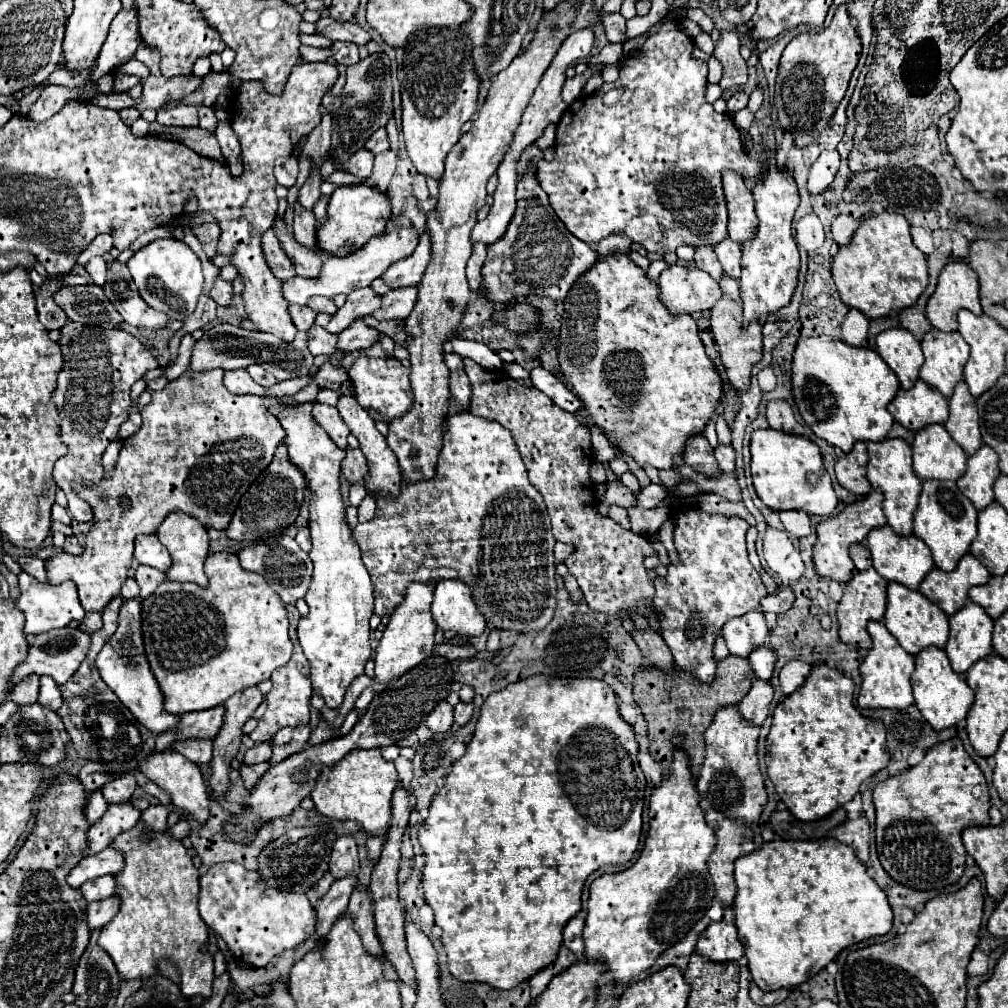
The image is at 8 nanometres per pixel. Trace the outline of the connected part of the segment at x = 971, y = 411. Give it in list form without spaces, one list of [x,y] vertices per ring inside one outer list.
[[[960,381],[948,399],[950,415],[944,427],[952,435],[952,439],[968,453],[972,455],[982,439],[978,429],[978,409],[976,409],[976,397],[970,393],[966,381]]]

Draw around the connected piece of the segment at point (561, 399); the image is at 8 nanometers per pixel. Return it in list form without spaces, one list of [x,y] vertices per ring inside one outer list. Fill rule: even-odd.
[[[534,367],[530,371],[530,379],[532,379],[534,387],[540,389],[542,393],[546,393],[560,409],[570,411],[570,413],[576,413],[576,409],[580,409],[580,401],[576,399],[576,395],[544,367]]]

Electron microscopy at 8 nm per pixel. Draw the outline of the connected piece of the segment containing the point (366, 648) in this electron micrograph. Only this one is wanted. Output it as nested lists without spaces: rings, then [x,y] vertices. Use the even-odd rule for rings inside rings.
[[[282,405],[282,409],[276,409],[276,415],[280,417],[280,423],[286,431],[286,445],[288,445],[288,455],[290,461],[298,467],[302,467],[302,473],[308,479],[308,487],[312,489],[312,499],[310,499],[310,533],[312,533],[312,549],[310,549],[310,559],[314,563],[314,573],[312,573],[312,583],[306,593],[306,603],[310,607],[310,613],[306,617],[300,617],[298,621],[298,639],[302,645],[302,651],[310,663],[310,681],[314,687],[314,693],[320,695],[330,709],[338,709],[344,701],[344,693],[348,685],[352,683],[354,677],[364,673],[364,663],[370,657],[372,649],[368,643],[370,637],[370,617],[374,613],[374,587],[370,581],[370,575],[362,563],[360,549],[352,539],[352,529],[348,529],[344,521],[344,503],[340,497],[340,461],[346,455],[344,449],[336,447],[336,443],[330,441],[330,437],[318,427],[310,413],[310,405],[300,405],[298,409],[288,409]]]

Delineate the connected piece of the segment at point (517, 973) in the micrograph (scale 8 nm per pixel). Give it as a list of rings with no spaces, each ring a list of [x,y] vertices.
[[[532,675],[518,683],[510,683],[502,691],[490,693],[480,709],[476,731],[468,743],[466,753],[452,765],[444,787],[438,791],[430,805],[428,819],[418,829],[418,841],[428,857],[422,873],[424,897],[434,911],[436,925],[442,929],[442,945],[448,955],[450,973],[464,983],[482,981],[494,985],[496,989],[510,989],[550,965],[562,945],[564,925],[580,911],[580,895],[586,877],[602,865],[626,863],[638,849],[642,833],[644,791],[646,779],[638,763],[638,741],[634,729],[622,719],[616,693],[606,681]]]

